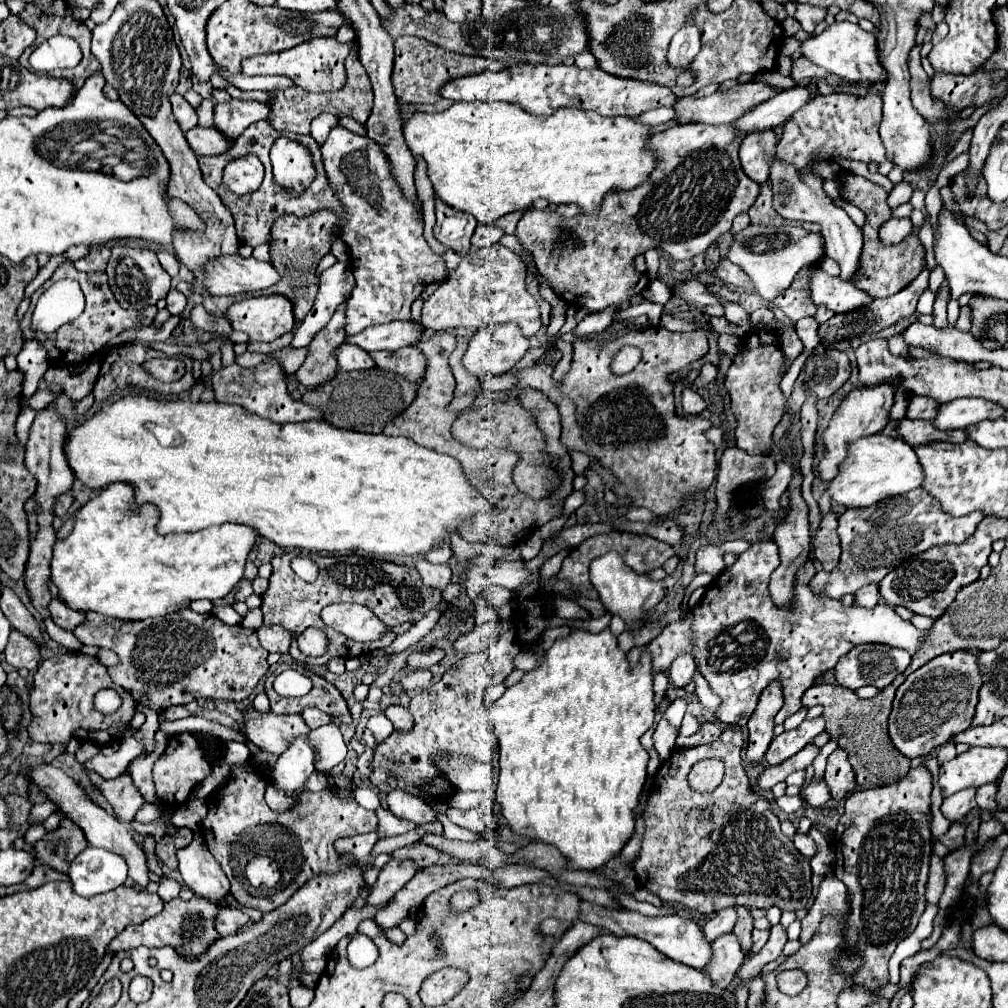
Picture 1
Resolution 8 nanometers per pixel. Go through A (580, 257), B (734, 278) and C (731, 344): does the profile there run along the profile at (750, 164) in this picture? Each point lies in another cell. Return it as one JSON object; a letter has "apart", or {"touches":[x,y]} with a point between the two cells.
{"A":{"touches":[742,167]},"B":"apart","C":"apart"}

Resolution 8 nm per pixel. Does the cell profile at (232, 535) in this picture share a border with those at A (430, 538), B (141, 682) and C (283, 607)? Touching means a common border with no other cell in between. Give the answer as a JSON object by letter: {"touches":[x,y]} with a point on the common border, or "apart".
{"A":{"touches":[158,514]},"B":{"touches":[163,615]},"C":"apart"}

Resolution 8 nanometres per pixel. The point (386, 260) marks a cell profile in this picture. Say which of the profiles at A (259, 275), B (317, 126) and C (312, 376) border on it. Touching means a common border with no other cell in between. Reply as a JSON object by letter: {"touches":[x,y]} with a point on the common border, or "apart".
{"A":"apart","B":{"touches":[329,134]},"C":{"touches":[344,320]}}

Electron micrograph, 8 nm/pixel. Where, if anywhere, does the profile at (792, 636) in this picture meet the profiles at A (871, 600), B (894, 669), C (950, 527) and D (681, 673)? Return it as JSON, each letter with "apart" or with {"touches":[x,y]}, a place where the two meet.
{"A":{"touches":[866,607]},"B":{"touches":[873,644]},"C":{"touches":[810,583]},"D":{"touches":[682,653]}}

